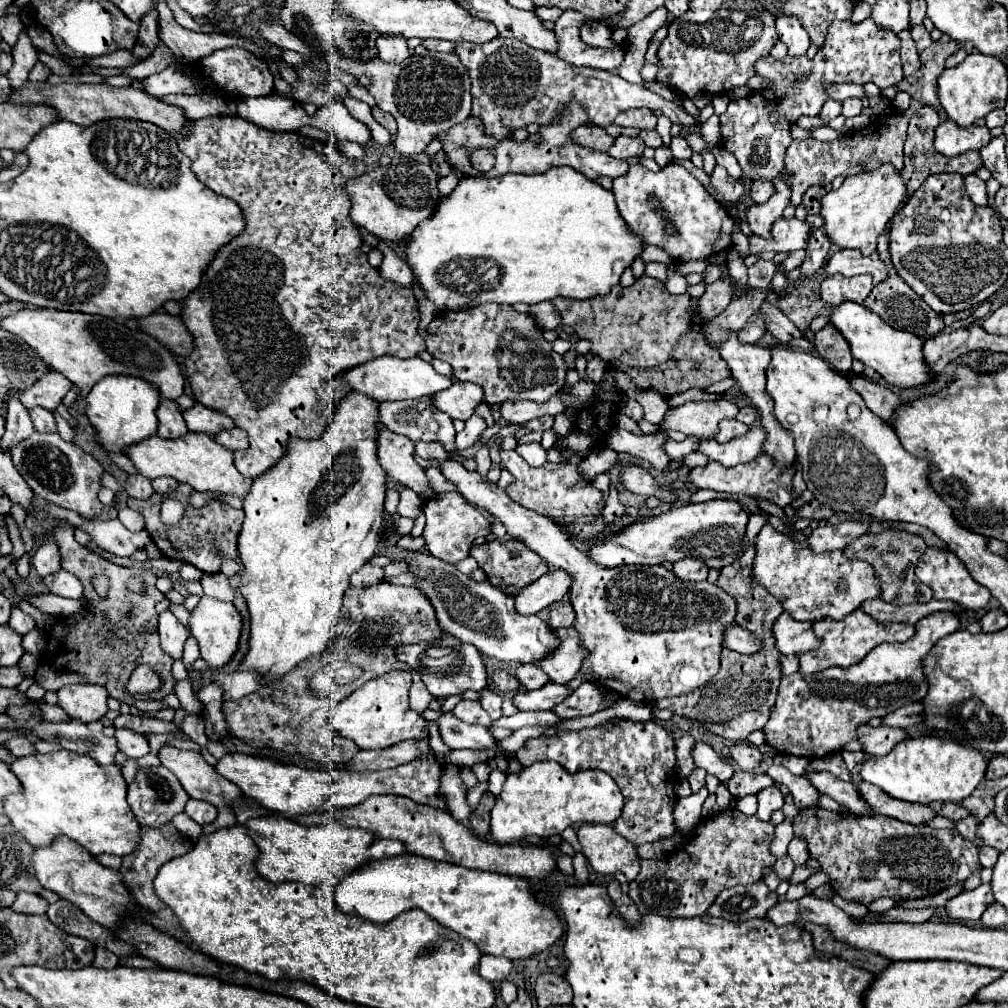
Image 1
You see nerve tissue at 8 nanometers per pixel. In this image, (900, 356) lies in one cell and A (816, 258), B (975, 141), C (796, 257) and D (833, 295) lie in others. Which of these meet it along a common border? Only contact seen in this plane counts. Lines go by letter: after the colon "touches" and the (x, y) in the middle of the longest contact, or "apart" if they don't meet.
A: apart
B: apart
C: apart
D: touches (847, 300)

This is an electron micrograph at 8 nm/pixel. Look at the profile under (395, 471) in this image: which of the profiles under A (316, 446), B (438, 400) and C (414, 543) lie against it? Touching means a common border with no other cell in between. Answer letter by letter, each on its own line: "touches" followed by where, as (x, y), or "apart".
A: touches (376, 453)
B: apart
C: apart

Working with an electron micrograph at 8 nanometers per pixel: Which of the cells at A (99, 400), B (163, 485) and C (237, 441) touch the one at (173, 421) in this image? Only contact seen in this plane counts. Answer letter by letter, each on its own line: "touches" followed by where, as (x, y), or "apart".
A: touches (156, 415)
B: apart
C: apart

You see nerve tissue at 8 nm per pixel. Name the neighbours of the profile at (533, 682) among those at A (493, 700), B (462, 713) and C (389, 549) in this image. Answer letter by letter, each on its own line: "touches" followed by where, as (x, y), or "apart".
A: apart
B: apart
C: touches (525, 663)

